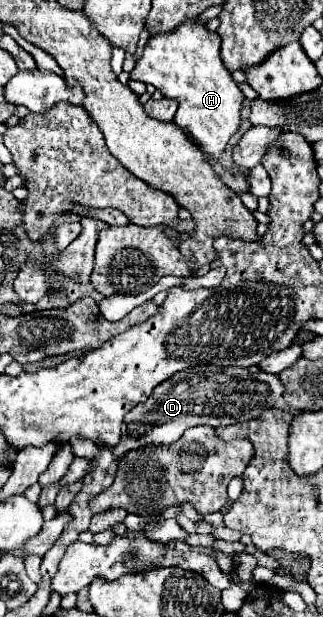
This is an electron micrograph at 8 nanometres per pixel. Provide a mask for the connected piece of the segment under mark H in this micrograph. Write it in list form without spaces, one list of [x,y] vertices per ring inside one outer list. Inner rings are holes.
[[[197,19],[185,21],[173,33],[151,37],[143,57],[131,71],[131,79],[149,83],[165,97],[173,97],[179,103],[173,123],[211,159],[221,157],[229,139],[241,125],[241,105],[245,97],[221,63],[219,35],[207,31]]]

